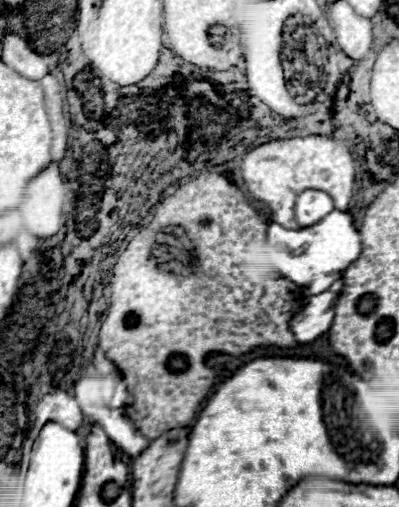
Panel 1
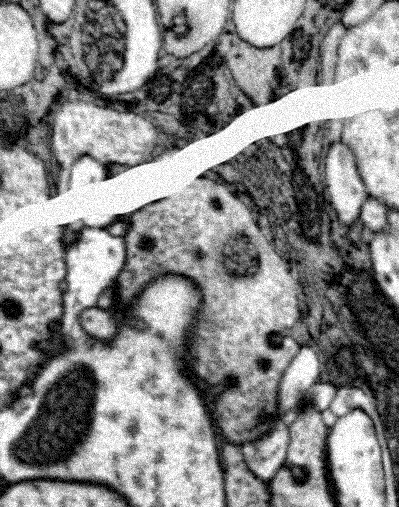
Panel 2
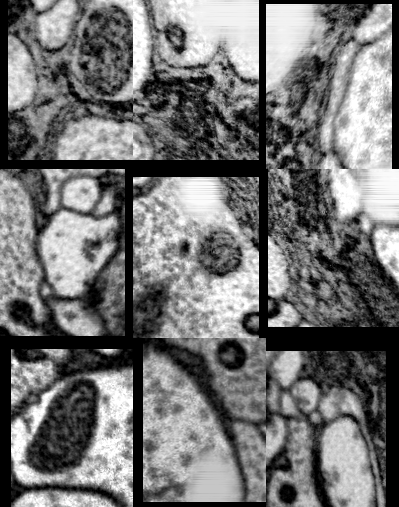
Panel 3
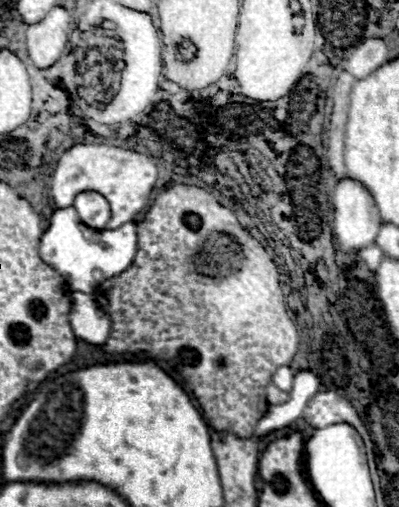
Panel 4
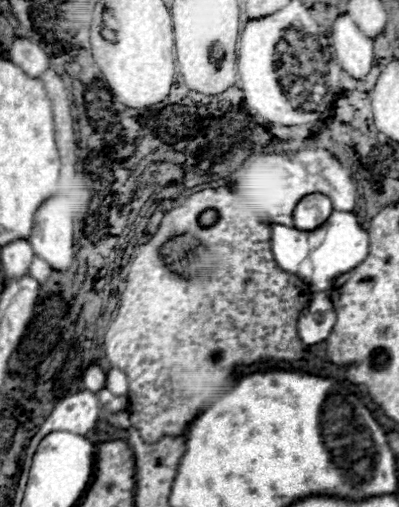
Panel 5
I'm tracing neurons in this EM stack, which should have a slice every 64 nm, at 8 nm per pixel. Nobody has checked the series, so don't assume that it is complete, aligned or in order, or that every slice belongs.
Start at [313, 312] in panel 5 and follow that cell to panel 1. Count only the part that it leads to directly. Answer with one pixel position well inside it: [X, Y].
[315, 318]

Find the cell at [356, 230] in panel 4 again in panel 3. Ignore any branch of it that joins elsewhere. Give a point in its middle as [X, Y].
[346, 178]

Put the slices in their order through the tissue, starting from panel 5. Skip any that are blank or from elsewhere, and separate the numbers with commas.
5, 4, 1, 3, 2

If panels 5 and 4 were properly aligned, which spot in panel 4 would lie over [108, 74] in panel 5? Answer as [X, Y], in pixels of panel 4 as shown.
[297, 77]

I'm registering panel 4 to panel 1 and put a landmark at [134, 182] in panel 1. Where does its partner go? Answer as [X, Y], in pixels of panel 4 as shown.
[259, 184]

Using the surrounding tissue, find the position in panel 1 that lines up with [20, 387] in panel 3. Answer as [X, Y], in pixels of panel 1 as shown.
[389, 370]

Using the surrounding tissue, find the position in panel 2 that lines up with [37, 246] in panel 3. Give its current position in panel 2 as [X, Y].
[58, 255]

